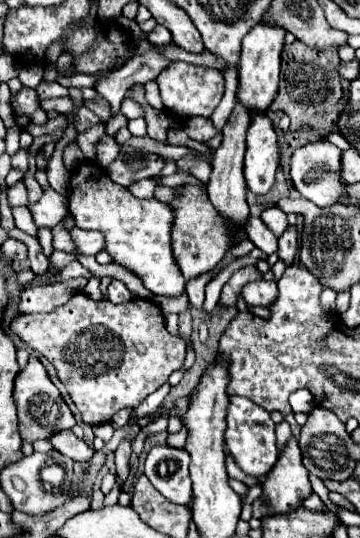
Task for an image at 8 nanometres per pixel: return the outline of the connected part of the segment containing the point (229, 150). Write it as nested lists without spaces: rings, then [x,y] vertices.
[[[243,105],[233,107],[223,127],[221,147],[213,155],[213,171],[211,171],[209,185],[207,185],[207,195],[209,195],[211,205],[219,209],[219,213],[223,213],[227,221],[235,221],[235,225],[239,225],[239,221],[247,221],[249,217],[249,205],[245,201],[247,185],[243,181],[243,153],[245,153],[245,131],[251,123],[251,115],[253,115],[251,109],[243,109]]]

